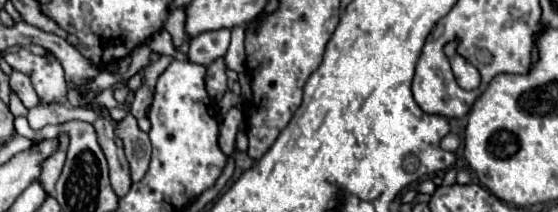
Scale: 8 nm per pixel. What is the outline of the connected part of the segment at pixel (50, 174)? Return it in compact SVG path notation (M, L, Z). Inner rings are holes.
M61 134L59 138L59 148L53 156L49 156L45 162L43 162L43 172L41 176L37 178L37 182L41 184L41 188L47 192L47 194L53 194L53 186L63 170L63 164L65 164L65 152L67 152L67 144L69 144L69 136L67 134Z

